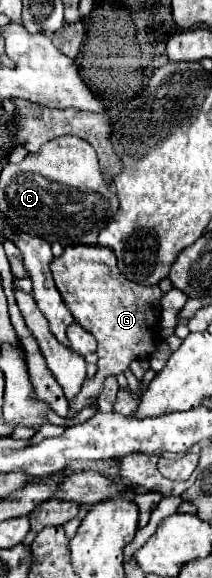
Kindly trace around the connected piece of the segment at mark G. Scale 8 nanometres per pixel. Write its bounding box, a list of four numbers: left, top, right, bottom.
[50,247,164,411]

